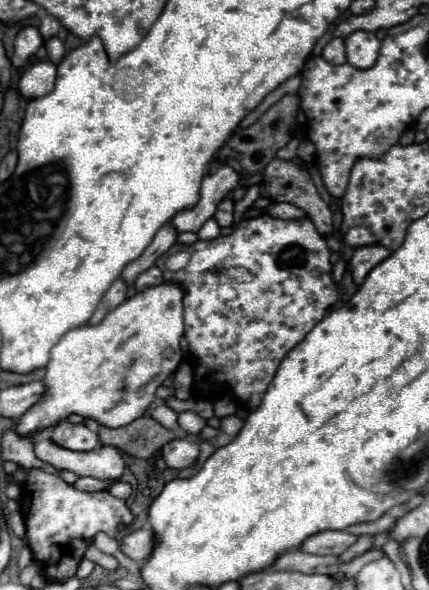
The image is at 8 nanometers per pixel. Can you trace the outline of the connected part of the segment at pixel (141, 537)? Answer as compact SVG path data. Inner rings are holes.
M139 529L139 531L133 531L125 537L121 537L119 541L119 549L133 561L139 561L143 563L149 555L151 555L151 549L153 549L153 531L149 529Z

